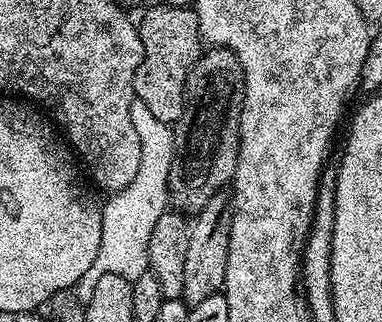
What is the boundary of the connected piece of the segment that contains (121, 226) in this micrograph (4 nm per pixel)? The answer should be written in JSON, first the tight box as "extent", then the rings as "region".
{"extent":[77,101,175,299],"region":[[[135,101],[129,111],[133,118],[133,127],[137,127],[137,139],[141,139],[141,167],[137,167],[137,175],[133,183],[122,189],[120,193],[108,196],[103,205],[103,234],[101,235],[101,251],[97,251],[97,259],[93,259],[93,267],[85,271],[79,280],[77,292],[80,298],[86,299],[97,287],[97,279],[101,275],[121,275],[126,281],[135,281],[149,269],[149,235],[153,235],[153,226],[163,213],[168,212],[167,180],[175,154],[175,134],[172,126],[161,123],[145,107],[145,103]]]}

